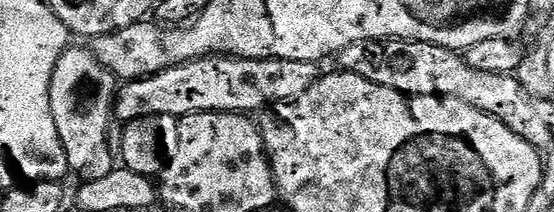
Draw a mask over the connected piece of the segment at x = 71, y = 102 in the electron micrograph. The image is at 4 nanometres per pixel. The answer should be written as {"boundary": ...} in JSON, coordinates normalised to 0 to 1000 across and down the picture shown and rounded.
{"boundary":[[[126,217],[105,274],[105,311],[97,311],[97,368],[90,387],[90,509],[97,538],[97,575],[105,594],[105,651],[112,651],[112,689],[119,708],[119,764],[125,816],[134,835],[144,830],[146,854],[184,840],[199,821],[206,788],[206,731],[193,665],[193,599],[204,566],[209,500],[209,425],[213,363],[173,269],[164,222],[137,226]]]}

